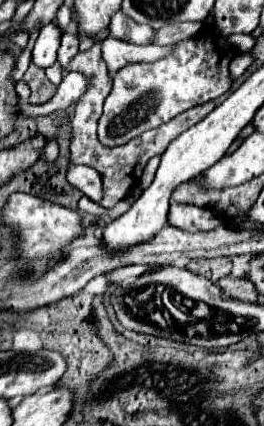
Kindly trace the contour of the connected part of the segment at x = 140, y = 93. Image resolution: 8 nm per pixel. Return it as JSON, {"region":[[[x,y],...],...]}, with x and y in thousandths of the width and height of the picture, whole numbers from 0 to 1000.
{"region":[[[795,42],[773,47],[773,61],[780,61],[780,70],[765,70],[765,80],[750,89],[674,99],[636,131],[621,131],[576,150],[553,150],[553,146],[485,150],[432,174],[432,207],[394,239],[394,268],[371,286],[371,324],[394,343],[462,343],[462,338],[492,333],[500,324],[515,324],[523,315],[598,300],[598,296],[644,286],[659,272],[674,272],[735,249],[758,249],[773,239],[818,235],[826,225],[841,225],[848,216],[871,211],[879,178],[871,178],[864,155],[871,155],[879,136],[894,131],[894,113],[871,108],[848,85],[811,80]]]}

